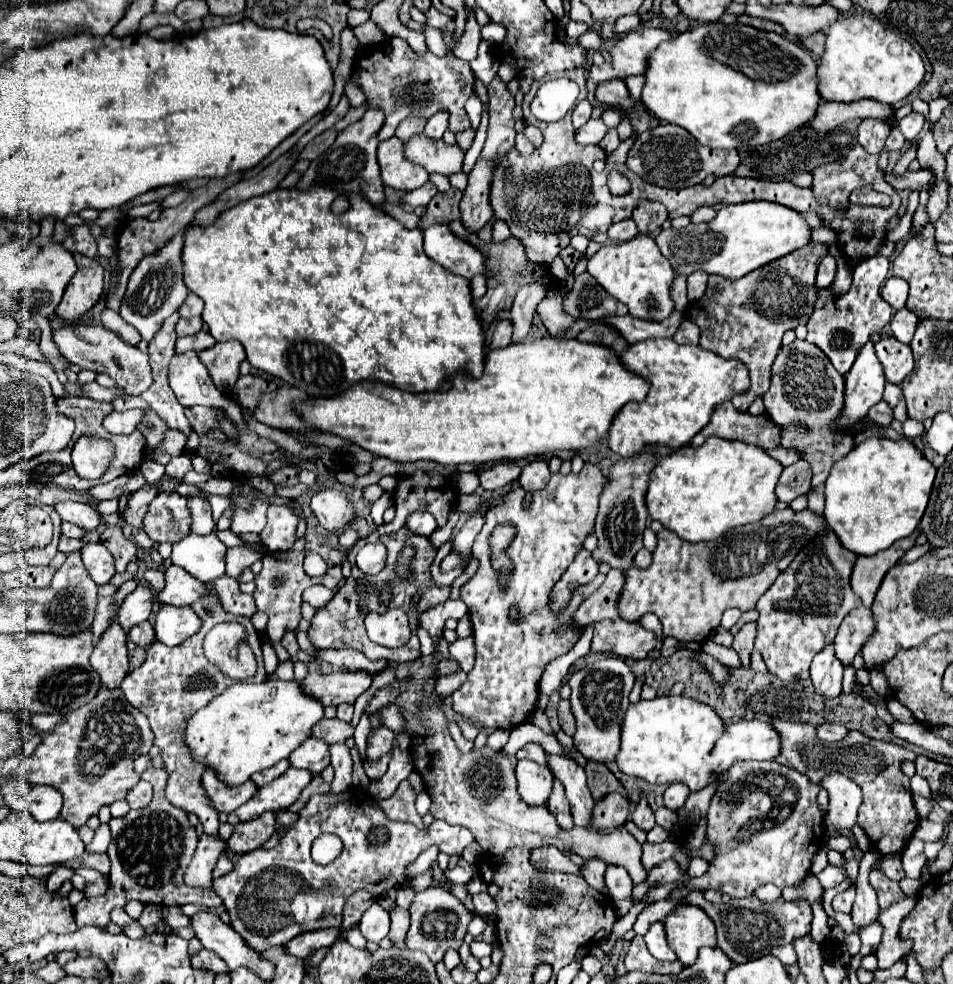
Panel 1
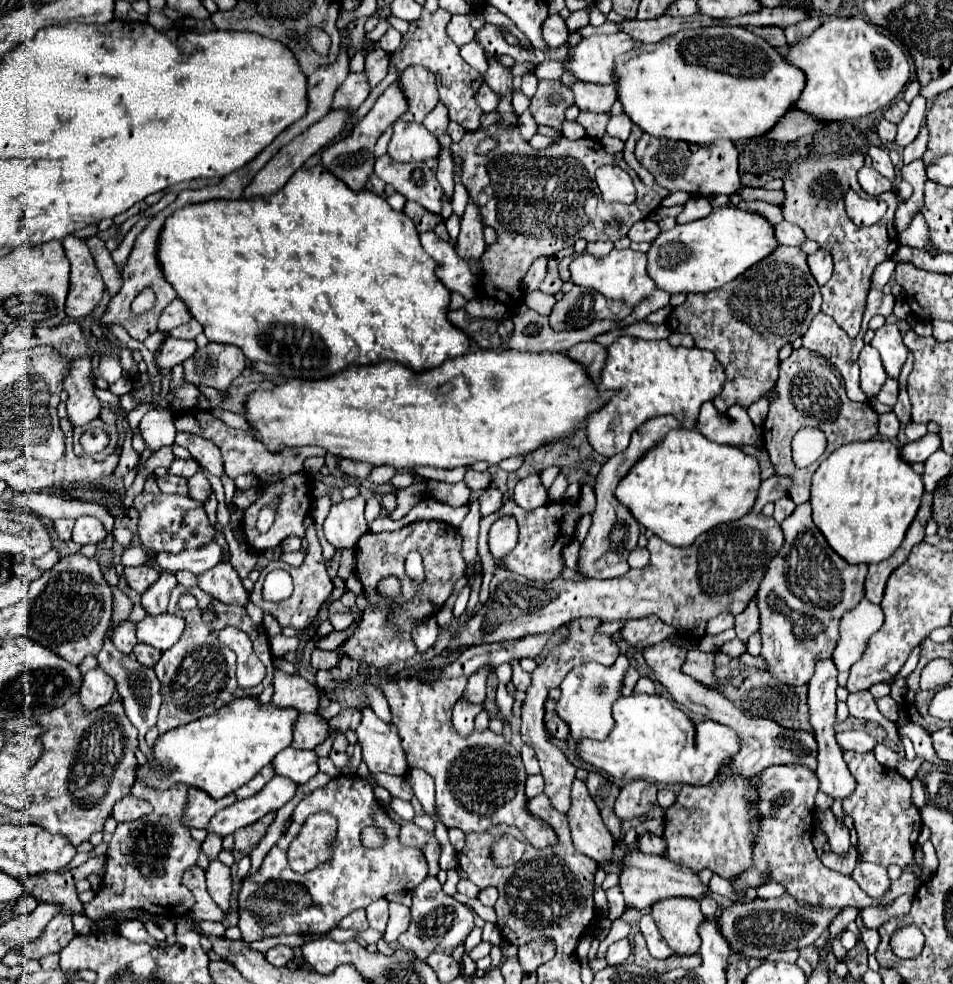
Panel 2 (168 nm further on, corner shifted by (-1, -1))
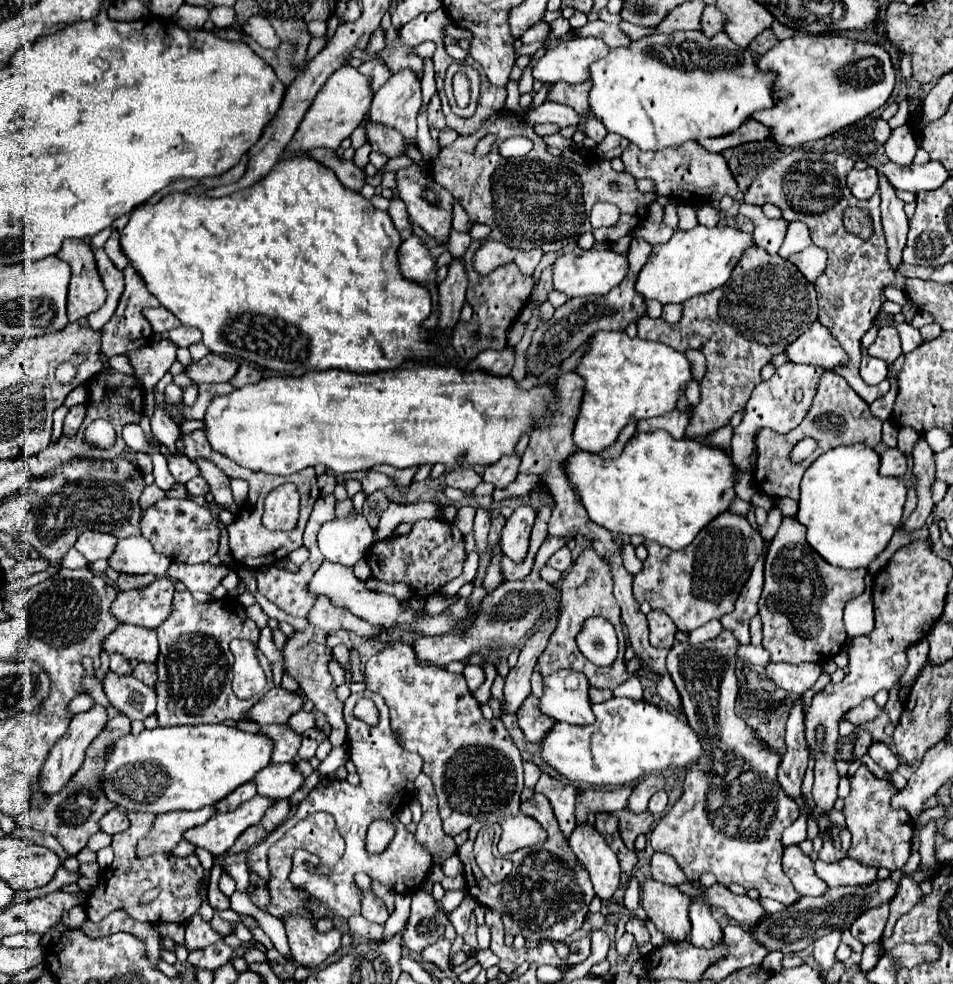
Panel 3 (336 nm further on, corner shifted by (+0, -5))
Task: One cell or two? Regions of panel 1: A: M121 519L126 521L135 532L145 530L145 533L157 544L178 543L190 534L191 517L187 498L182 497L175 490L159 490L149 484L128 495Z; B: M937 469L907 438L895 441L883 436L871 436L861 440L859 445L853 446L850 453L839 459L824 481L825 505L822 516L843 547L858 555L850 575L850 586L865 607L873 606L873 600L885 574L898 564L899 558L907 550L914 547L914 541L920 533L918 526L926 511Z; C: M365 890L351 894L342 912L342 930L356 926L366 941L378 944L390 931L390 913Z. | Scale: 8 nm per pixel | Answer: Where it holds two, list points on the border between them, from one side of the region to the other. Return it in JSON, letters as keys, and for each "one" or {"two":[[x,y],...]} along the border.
{"A":{"two":[[160,490],[150,501],[143,515],[142,523],[144,529]]},"B":{"two":[[917,527],[908,536],[895,540],[883,550],[872,555],[858,555]]},"C":{"two":[[376,902],[360,916],[358,923],[355,925]]}}

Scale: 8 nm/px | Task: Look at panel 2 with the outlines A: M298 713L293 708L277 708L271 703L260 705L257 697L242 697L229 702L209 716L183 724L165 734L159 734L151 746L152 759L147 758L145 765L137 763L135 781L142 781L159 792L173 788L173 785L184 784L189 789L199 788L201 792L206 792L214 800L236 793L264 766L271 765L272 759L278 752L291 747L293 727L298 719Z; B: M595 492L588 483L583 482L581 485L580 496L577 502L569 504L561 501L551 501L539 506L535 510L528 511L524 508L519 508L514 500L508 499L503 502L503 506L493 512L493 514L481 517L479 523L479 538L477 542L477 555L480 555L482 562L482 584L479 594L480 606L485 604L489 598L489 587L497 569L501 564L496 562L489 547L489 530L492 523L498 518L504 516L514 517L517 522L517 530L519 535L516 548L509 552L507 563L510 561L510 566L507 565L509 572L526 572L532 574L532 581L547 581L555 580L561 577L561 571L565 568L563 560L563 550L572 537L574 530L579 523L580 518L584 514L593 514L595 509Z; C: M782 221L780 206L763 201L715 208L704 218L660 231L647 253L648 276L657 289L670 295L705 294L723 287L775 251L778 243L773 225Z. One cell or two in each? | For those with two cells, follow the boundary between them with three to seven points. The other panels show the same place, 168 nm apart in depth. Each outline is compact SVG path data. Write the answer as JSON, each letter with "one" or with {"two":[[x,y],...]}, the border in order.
{"A":"one","B":"one","C":{"two":[[737,207],[757,212],[773,224]]}}

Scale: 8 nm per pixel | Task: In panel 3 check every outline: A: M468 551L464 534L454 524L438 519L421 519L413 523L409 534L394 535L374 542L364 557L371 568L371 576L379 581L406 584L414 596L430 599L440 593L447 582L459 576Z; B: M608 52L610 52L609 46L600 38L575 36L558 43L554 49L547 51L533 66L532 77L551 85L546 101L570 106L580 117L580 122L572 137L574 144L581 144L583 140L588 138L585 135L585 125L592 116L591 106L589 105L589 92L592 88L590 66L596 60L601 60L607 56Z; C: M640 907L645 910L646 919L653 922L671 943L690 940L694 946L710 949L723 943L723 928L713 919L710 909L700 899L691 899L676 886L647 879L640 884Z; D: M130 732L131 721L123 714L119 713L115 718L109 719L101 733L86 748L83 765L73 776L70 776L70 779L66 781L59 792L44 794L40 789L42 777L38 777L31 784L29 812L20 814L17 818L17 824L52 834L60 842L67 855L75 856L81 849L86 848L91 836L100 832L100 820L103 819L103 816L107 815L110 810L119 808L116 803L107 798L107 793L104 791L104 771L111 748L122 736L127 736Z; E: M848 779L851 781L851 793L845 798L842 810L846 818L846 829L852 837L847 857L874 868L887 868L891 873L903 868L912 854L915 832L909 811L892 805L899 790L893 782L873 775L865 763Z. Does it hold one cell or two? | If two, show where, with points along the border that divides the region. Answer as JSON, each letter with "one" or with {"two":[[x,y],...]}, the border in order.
{"A":"one","B":{"two":[[590,81],[571,83],[561,80],[550,84]]},"C":{"two":[[692,899],[688,907],[688,918],[691,924],[689,939]]},"D":"one","E":"one"}

